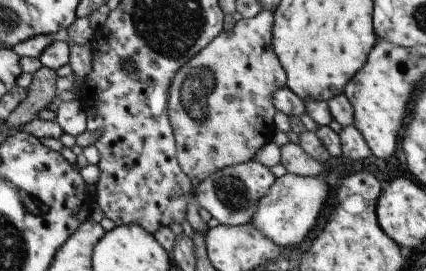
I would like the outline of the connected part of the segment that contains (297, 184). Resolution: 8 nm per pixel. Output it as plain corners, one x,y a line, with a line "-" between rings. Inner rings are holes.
285,173
275,178
268,193
258,200
257,210
249,224
252,224
260,234
265,235
265,238
288,249
288,245
298,245
306,239
308,231
316,225
320,210
327,207
328,195
328,186
322,175
297,176

